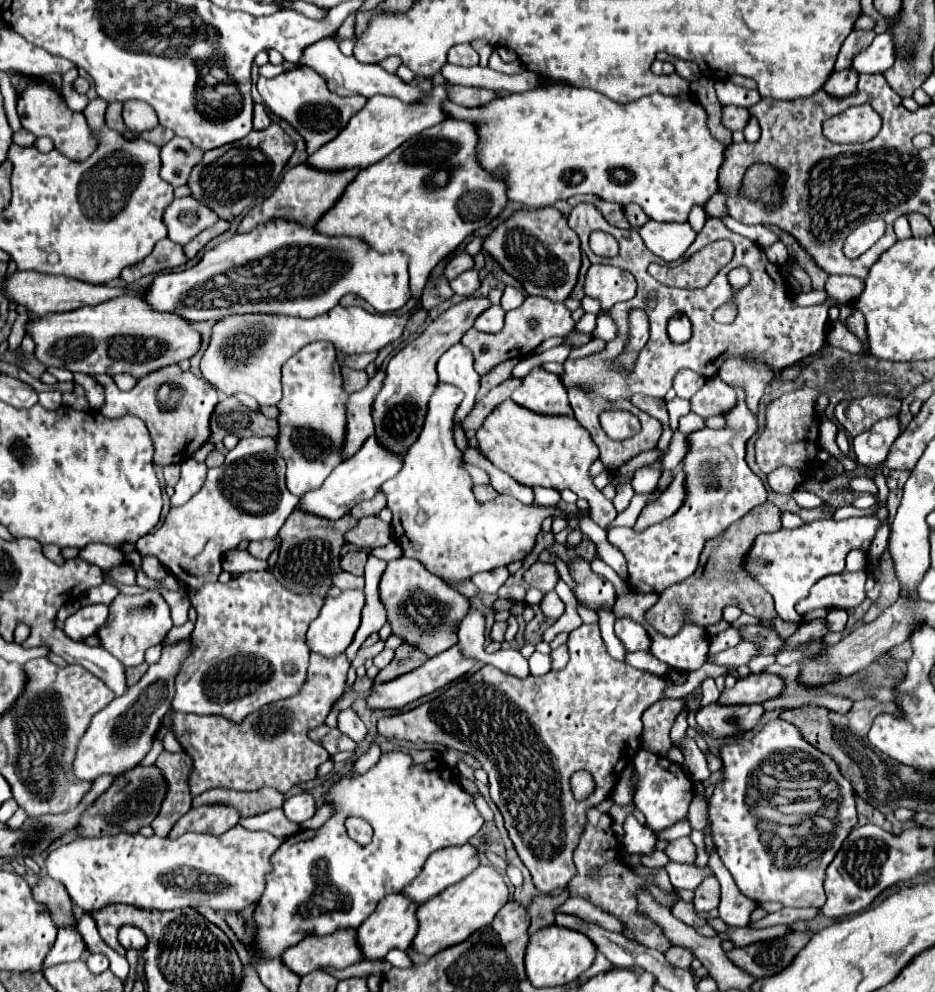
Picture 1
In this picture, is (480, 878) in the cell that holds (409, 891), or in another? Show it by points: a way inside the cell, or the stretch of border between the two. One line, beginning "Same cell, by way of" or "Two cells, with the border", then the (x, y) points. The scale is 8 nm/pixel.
Two cells, with the border (418, 906), (443, 892), (447, 887), (458, 883), (461, 879), (465, 879), (467, 875), (470, 875), (482, 864)

